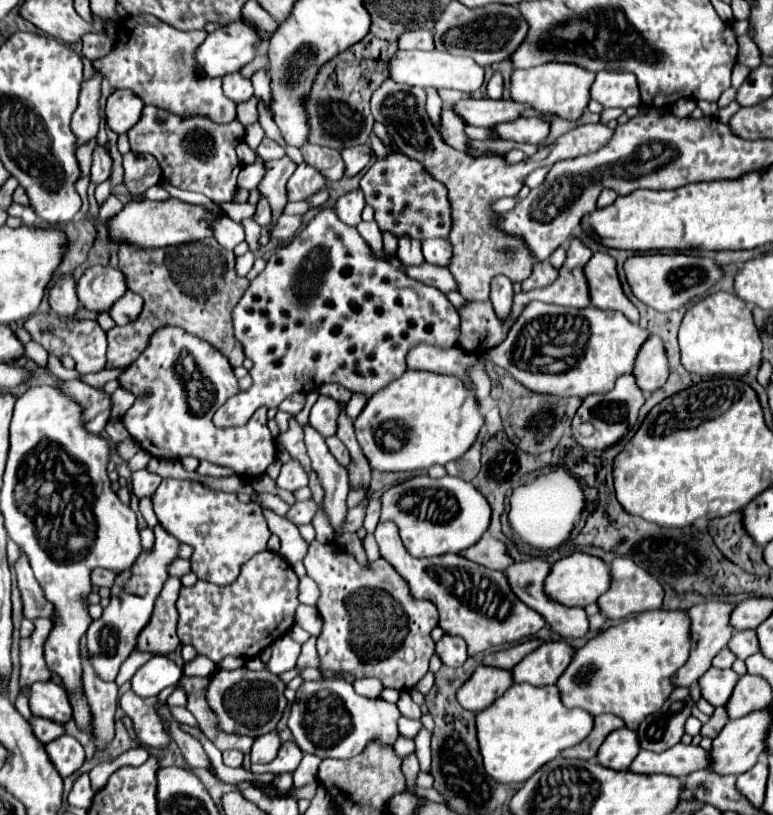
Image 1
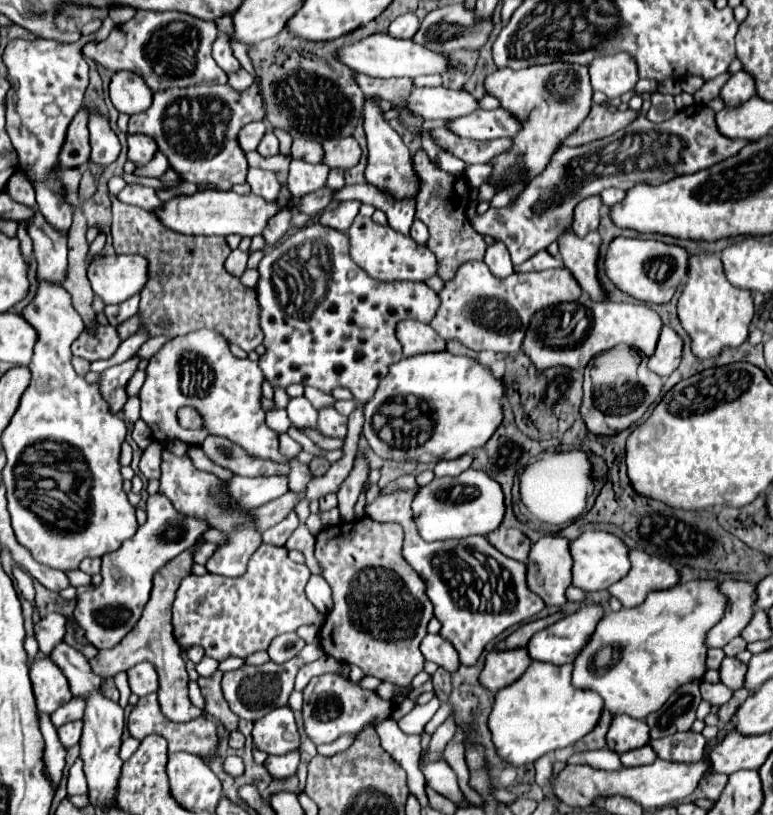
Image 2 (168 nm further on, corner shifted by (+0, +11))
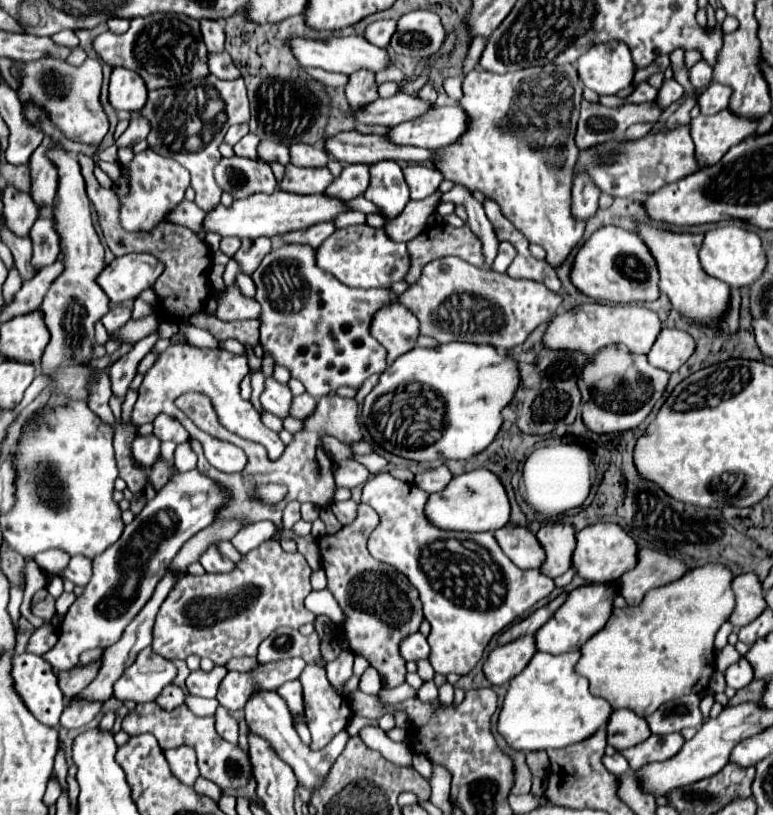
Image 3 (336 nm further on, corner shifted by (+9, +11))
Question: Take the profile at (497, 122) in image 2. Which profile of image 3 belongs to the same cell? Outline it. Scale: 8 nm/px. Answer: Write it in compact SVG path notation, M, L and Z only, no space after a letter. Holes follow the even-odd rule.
M436 106L410 122L390 128L386 138L402 146L436 150L458 140L466 132L466 122L466 112L460 106Z

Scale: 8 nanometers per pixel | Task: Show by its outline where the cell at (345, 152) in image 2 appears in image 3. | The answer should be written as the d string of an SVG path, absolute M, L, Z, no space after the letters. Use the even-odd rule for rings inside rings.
M292 144L290 146L290 164L294 166L304 166L304 168L316 168L316 166L326 166L328 154L320 144Z

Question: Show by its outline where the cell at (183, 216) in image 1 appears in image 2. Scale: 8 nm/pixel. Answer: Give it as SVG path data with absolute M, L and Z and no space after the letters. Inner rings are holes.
M197 190L195 194L179 194L163 206L155 208L153 214L159 218L163 226L181 234L241 234L241 236L257 236L263 232L267 220L277 214L279 206L275 202L265 202L255 194L239 196L235 192L217 192L217 190Z

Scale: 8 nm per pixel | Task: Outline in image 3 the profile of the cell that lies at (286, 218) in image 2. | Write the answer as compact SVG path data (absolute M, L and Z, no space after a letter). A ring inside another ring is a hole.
M246 238L242 240L238 252L234 254L234 260L240 264L240 272L252 276L268 252L270 252L270 238L256 238L256 240Z

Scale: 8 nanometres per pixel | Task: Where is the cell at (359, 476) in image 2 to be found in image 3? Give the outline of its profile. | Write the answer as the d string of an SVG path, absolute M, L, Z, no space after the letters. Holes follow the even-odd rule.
M348 500L348 502L334 502L330 508L332 508L332 512L336 514L336 518L340 520L342 526L350 524L350 522L356 518L356 504L354 504L354 500Z

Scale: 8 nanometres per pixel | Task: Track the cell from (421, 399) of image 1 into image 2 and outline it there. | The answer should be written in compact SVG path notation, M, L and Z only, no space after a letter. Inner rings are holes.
M433 352L433 354L417 354L411 358L401 358L399 362L389 366L387 378L383 378L375 396L365 404L363 436L369 438L377 434L379 442L373 448L379 448L381 444L385 446L385 440L389 440L389 446L385 446L385 458L389 460L437 464L441 460L457 458L461 454L485 446L487 440L493 436L493 432L503 420L499 404L503 392L505 392L503 382L495 380L491 370L487 370L483 364L467 356Z

